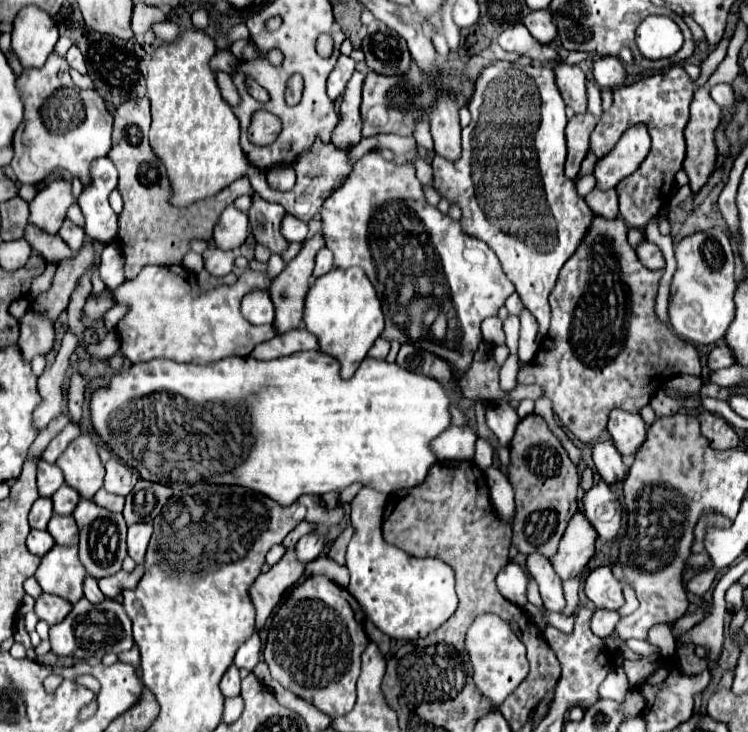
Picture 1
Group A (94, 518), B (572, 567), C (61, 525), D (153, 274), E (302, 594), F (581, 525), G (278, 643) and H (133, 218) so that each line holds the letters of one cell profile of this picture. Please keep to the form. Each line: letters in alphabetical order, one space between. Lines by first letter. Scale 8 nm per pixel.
A
B F
C
D
E G
H

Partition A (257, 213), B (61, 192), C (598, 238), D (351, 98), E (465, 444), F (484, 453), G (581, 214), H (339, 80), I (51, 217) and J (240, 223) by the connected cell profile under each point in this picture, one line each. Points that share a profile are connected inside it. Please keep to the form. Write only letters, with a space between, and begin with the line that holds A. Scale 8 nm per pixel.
A
B I
C
D
E
F
G
H
J

